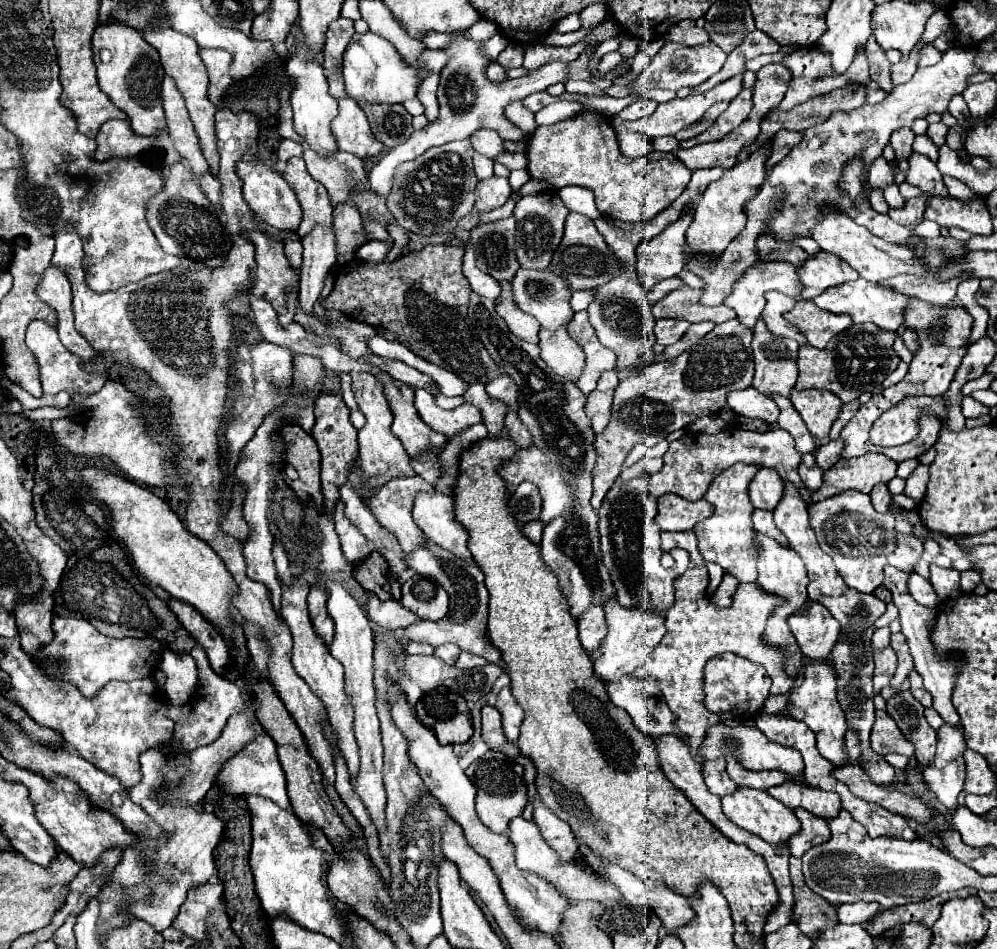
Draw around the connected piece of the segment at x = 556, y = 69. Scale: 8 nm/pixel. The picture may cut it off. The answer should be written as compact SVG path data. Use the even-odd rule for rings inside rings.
M451 32L451 36L453 36L453 42L443 48L449 54L449 62L441 70L441 80L439 80L439 90L437 90L437 98L439 98L439 106L441 106L439 118L435 122L429 122L423 130L415 130L407 142L389 150L373 166L373 170L369 172L369 184L371 184L371 190L381 194L381 196L389 194L389 188L393 184L393 176L395 176L397 166L401 162L413 160L415 156L423 154L431 146L441 146L441 144L447 144L447 142L453 142L453 140L465 140L481 128L495 130L503 140L523 140L523 138L527 138L527 134L521 128L517 128L513 122L507 120L505 106L513 100L521 100L521 98L525 98L533 92L545 90L551 84L567 82L567 66L569 66L567 62L551 62L547 66L541 66L539 70L533 70L529 76L519 78L519 80L491 82L485 76L485 70L491 64L491 60L487 60L483 56L481 42L467 38L467 32Z

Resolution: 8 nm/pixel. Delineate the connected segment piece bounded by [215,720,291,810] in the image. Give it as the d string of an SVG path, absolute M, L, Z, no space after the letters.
M255 720L255 740L239 752L239 756L227 760L223 768L219 768L219 776L215 776L215 784L225 790L227 794L245 796L245 794L259 794L263 798L273 800L279 808L291 808L289 796L287 796L287 784L285 784L285 772L277 758L277 746L273 738L261 728L261 724Z

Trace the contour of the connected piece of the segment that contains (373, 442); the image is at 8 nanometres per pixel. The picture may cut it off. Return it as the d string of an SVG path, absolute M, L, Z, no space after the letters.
M351 372L353 378L353 392L359 404L359 410L365 414L367 424L359 430L359 462L363 468L363 476L375 476L379 484L385 484L393 478L407 478L415 476L415 470L409 466L409 454L405 452L401 440L391 432L393 414L383 394L383 386L375 380L369 372Z

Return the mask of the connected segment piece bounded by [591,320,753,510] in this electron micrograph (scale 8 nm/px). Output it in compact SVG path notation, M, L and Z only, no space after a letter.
M737 320L717 324L703 340L677 356L675 360L655 362L641 368L637 374L619 382L613 398L611 420L601 434L595 434L597 462L593 470L593 498L591 504L597 510L621 474L621 466L635 446L635 434L641 442L655 446L659 440L667 438L671 432L685 428L695 418L717 416L725 406L727 392L743 390L751 386L753 380L753 356L751 356L753 328L743 328Z

